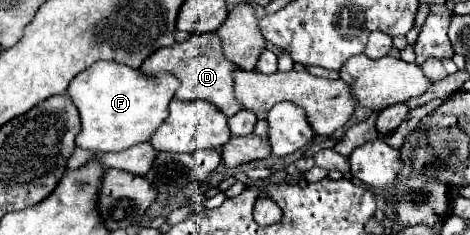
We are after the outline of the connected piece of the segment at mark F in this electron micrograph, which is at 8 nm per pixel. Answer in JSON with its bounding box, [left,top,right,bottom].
[66,60,180,154]

